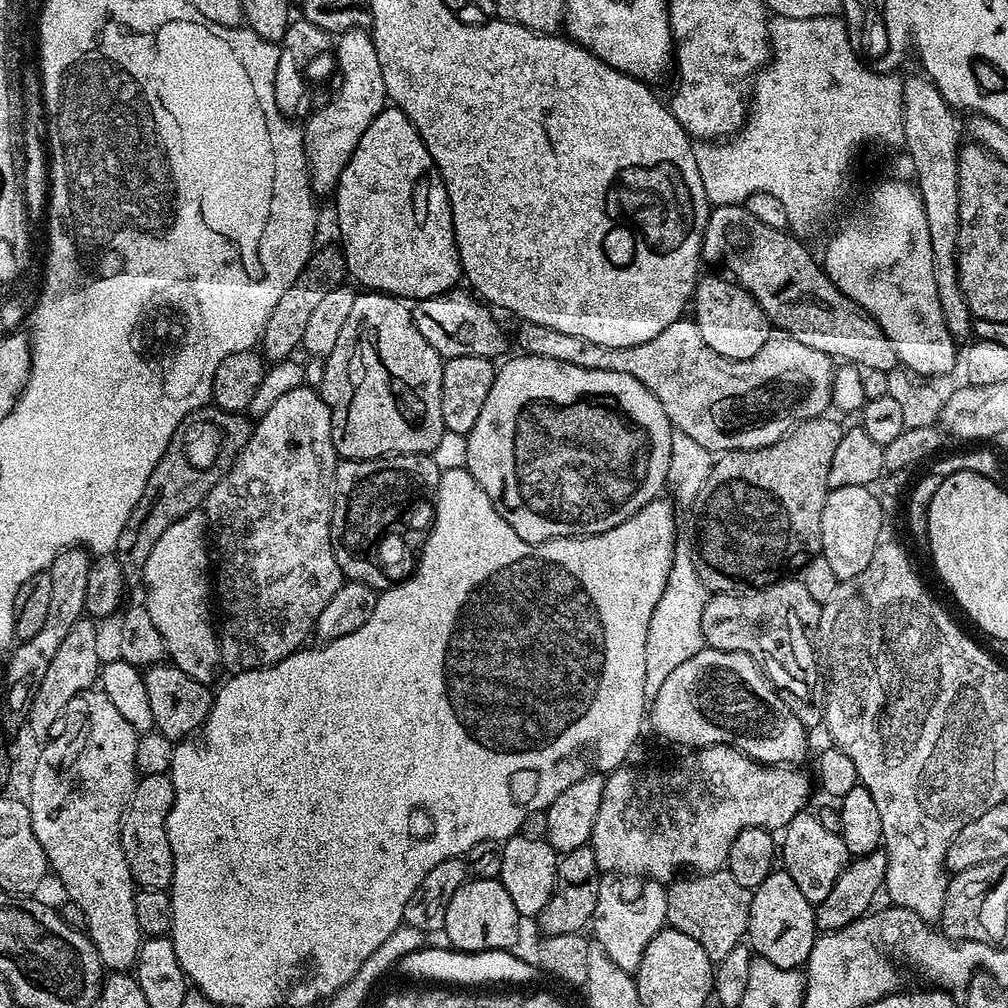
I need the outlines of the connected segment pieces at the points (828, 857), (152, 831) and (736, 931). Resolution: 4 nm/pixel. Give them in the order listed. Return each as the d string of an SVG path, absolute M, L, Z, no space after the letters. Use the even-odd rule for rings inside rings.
M805 810L790 821L782 832L782 868L783 871L794 878L798 890L806 894L806 898L813 906L821 904L834 890L834 882L843 874L844 868L849 864L850 857L846 850L846 842L842 842L840 833L826 830L822 822L811 811ZM784 860L784 864L783 864Z
M152 774L137 779L136 788L124 810L124 818L120 821L120 845L126 854L133 881L141 888L168 890L172 887L174 854L170 850L166 822L173 802L174 786L171 775Z
M726 870L689 877L689 880L677 878L667 885L666 921L682 934L694 938L710 959L718 962L747 937L752 892L746 886L738 886Z

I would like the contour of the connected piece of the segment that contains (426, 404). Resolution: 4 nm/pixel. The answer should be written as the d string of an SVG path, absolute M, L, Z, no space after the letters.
M361 291L357 295L354 306L350 309L350 315L346 317L345 324L342 325L341 332L338 333L338 342L334 342L334 350L330 350L330 354L324 360L324 368L325 378L318 387L318 391L320 397L327 402L328 409L332 411L332 444L336 448L337 457L346 460L377 460L380 456L402 456L417 454L416 452L431 454L434 446L438 446L438 442L446 430L442 422L444 360L438 354L438 350L434 350L434 346L430 346L430 342L426 342L426 338L422 338L418 326L414 326L411 307L401 297L390 296L386 292Z

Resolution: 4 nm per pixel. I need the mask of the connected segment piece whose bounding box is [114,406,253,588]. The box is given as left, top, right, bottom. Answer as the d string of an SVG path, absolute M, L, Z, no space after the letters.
M205 406L194 410L178 426L170 446L166 446L158 466L154 466L138 506L130 514L126 526L122 526L122 534L118 534L114 555L121 566L127 587L141 585L146 558L150 558L154 542L158 542L158 538L166 534L166 529L178 522L178 518L197 511L208 499L210 490L232 469L232 463L252 437L253 425L250 420L248 424L247 419L247 415L239 412Z

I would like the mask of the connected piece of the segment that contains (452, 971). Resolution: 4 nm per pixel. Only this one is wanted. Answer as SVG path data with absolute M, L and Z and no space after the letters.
M425 946L418 951L411 951L401 958L396 967L397 971L410 978L420 978L424 980L422 982L450 982L452 984L449 985L452 986L520 986L516 984L528 984L542 974L533 961L530 963L509 949L460 952L448 946L443 947Z

